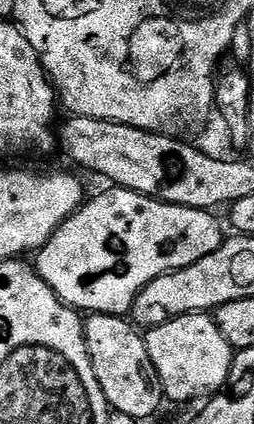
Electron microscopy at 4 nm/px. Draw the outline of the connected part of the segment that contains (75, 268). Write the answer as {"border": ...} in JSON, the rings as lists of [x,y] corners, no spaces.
{"border":[[[112,186],[108,189],[110,189],[109,192],[104,192],[101,196],[94,197],[93,200],[91,197],[87,202],[81,204],[77,212],[47,240],[39,252],[35,253],[34,267],[39,272],[41,278],[56,291],[57,296],[68,307],[75,308],[84,314],[101,312],[102,314],[110,314],[111,316],[127,317],[131,313],[138,294],[151,280],[159,276],[164,276],[167,272],[177,272],[186,266],[194,266],[194,262],[206,258],[206,254],[214,254],[214,250],[218,250],[224,245],[226,233],[220,229],[220,224],[212,217],[215,215],[211,211],[202,208],[187,208],[186,206],[178,206],[177,204],[167,204],[161,200],[155,200],[154,198],[143,196],[137,192],[131,192],[125,188]]]}

